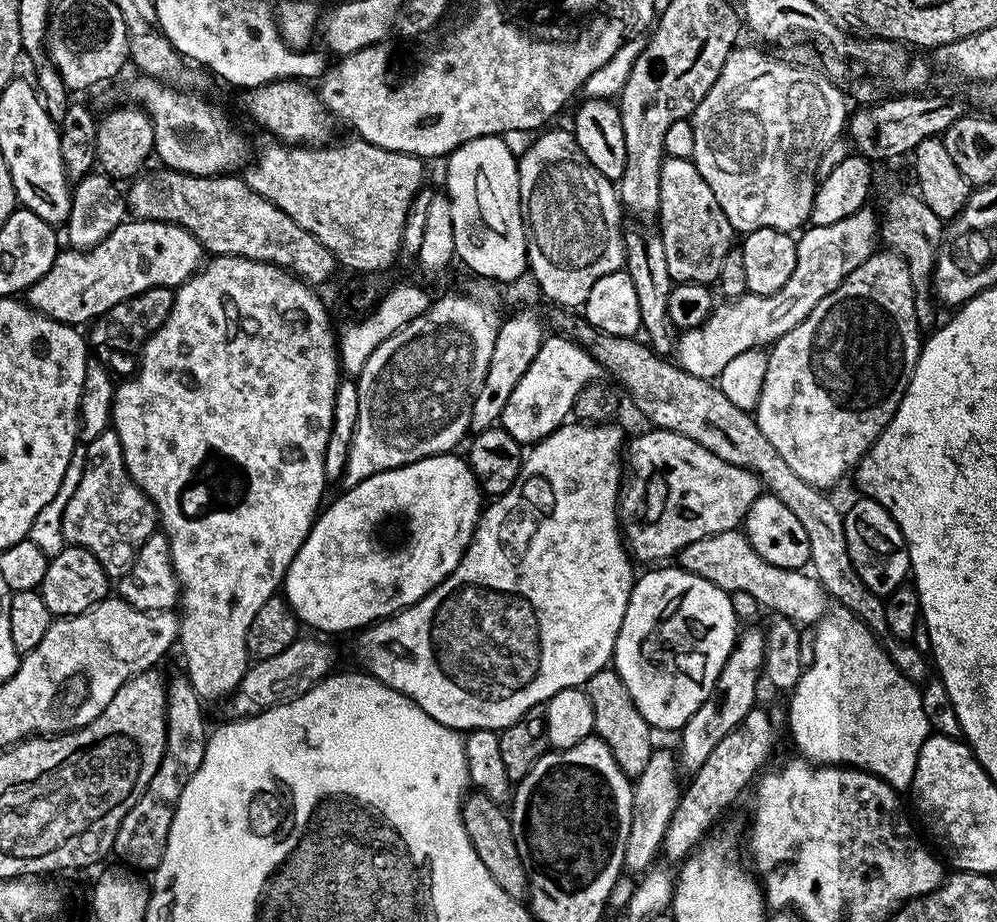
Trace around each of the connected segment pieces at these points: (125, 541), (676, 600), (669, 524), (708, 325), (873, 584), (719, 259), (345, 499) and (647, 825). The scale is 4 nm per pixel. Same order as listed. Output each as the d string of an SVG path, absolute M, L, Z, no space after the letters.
M114 430L98 434L98 438L87 441L86 466L82 470L82 482L78 490L70 494L66 510L62 514L62 534L69 545L90 550L109 577L119 578L128 571L139 554L140 547L157 531L158 517L152 499L132 481L132 475L124 461L124 451L120 436Z
M668 566L653 567L656 568L653 572L633 583L626 614L618 630L614 667L622 682L626 682L634 706L638 706L642 718L646 718L653 729L679 730L714 690L718 674L736 645L738 621L731 595L714 586L714 582L706 582L706 578L698 578L698 574L690 574L679 566L664 567Z
M657 427L648 431L652 432L644 432L627 441L626 468L632 473L629 476L627 473L626 483L618 500L618 520L631 555L637 561L664 562L667 561L664 560L667 556L675 557L683 548L690 546L690 542L698 542L698 538L739 529L750 506L754 506L754 502L762 494L759 476L745 468L726 463L718 458L718 454L710 454L706 446L682 434Z
M868 211L855 212L830 226L805 227L796 240L794 274L790 274L786 286L782 286L782 290L769 296L745 294L729 299L727 302L720 302L724 304L717 303L712 313L697 328L689 328L679 333L674 349L675 363L698 378L715 381L721 370L726 367L726 362L730 362L730 358L738 358L738 354L744 354L751 348L771 346L787 332L794 330L794 326L798 326L798 322L802 322L806 314L810 314L810 310L814 310L814 306L818 306L818 302L826 298L828 292L833 292L856 267L866 262L866 258L872 255L874 251L872 243L877 243L878 240L878 216L877 213L875 216Z
M859 499L844 512L846 546L850 550L850 562L854 562L854 570L858 570L858 578L866 582L871 592L883 598L909 579L912 563L902 530L890 513L878 502Z
M673 156L665 159L660 183L659 220L658 234L666 250L666 270L670 270L672 281L676 284L707 285L715 282L726 254L730 254L734 246L734 229L722 206L718 206L714 190L706 186L706 178L698 174L691 160Z
M456 455L427 456L413 464L407 464L401 468L391 468L385 472L374 474L370 478L366 478L362 482L353 484L347 490L344 490L348 492L342 493L332 505L329 503L317 515L316 521L312 523L312 529L308 531L308 537L304 540L304 544L298 550L298 554L292 560L292 565L284 575L282 585L283 595L301 625L309 624L310 627L317 628L320 631L317 633L320 634L328 634L324 632L352 631L352 633L355 633L357 630L363 630L375 624L378 620L395 616L403 608L409 608L410 605L418 603L431 588L441 584L456 569L458 562L464 557L464 551L468 549L468 543L472 541L472 535L476 529L476 523L480 520L482 511L480 484L474 478L467 459L463 455Z
M653 751L650 762L646 762L646 770L635 777L632 785L633 810L630 814L630 832L626 839L624 868L635 874L643 874L657 863L664 844L666 826L670 826L670 818L674 814L676 804L680 800L681 785L676 785L678 760L668 752Z

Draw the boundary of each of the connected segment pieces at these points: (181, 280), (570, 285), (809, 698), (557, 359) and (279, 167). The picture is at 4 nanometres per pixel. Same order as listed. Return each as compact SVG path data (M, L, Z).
M135 218L125 219L98 246L83 250L69 247L67 251L57 251L54 266L28 288L26 300L36 311L73 326L87 325L110 306L118 306L118 302L147 288L179 288L197 272L206 256L200 239L182 226Z
M560 128L548 131L541 131L535 137L537 140L518 156L520 206L528 230L528 267L530 276L536 279L536 284L546 299L561 304L564 310L580 310L583 309L586 298L590 298L590 286L594 286L598 278L619 272L625 267L625 229L620 228L622 205L617 185L594 170L586 154L582 154L575 135L571 131L563 132Z
M832 606L821 615L820 619L814 625L816 637L812 640L812 665L810 663L803 669L800 680L797 682L794 691L791 693L792 701L786 705L786 728L792 731L792 740L796 743L796 748L803 759L816 766L851 766L853 768L862 768L873 776L882 777L888 785L897 790L908 790L912 787L914 770L918 762L918 754L922 746L928 741L930 727L926 718L926 710L922 710L922 698L920 697L920 688L911 680L907 680L898 666L888 657L885 645L879 644L877 633L866 627L858 617L850 610L839 606Z
M549 335L538 350L534 362L530 362L526 374L522 374L518 386L514 386L514 390L510 393L510 398L507 399L505 409L502 410L498 421L499 427L504 428L510 434L510 438L514 438L521 446L531 446L539 440L546 439L555 428L560 427L572 416L572 407L577 394L586 385L599 381L600 375L602 375L600 363L593 358L587 348L580 347L575 339L568 337L567 340L564 336Z
M359 138L351 139L345 144L332 142L327 146L289 146L283 142L272 142L269 148L261 150L260 164L253 163L242 178L259 196L294 218L302 230L314 234L322 246L333 252L341 269L376 272L386 267L401 251L407 211L410 210L411 200L420 193L425 183L425 161L405 152L382 150L382 146L374 146Z

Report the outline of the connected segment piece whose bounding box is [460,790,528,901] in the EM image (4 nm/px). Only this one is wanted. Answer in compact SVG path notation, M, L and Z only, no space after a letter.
M472 790L465 795L461 804L466 834L474 846L474 854L482 858L482 866L490 870L490 878L510 894L510 898L523 901L528 895L528 871L518 854L518 842L514 842L514 830L509 813L493 802L485 792Z

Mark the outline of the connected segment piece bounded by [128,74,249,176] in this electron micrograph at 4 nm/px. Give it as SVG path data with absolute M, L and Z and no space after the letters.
M140 74L137 77L137 80L128 88L128 96L132 99L129 101L143 108L144 113L152 120L154 142L156 143L154 152L158 160L160 156L159 163L163 167L172 168L176 172L189 172L195 176L219 176L235 173L249 163L247 142L232 129L227 114L218 105L211 104L210 101L203 100L202 97L195 96L192 92L180 92L184 90L165 84L163 80L156 80L153 76Z

